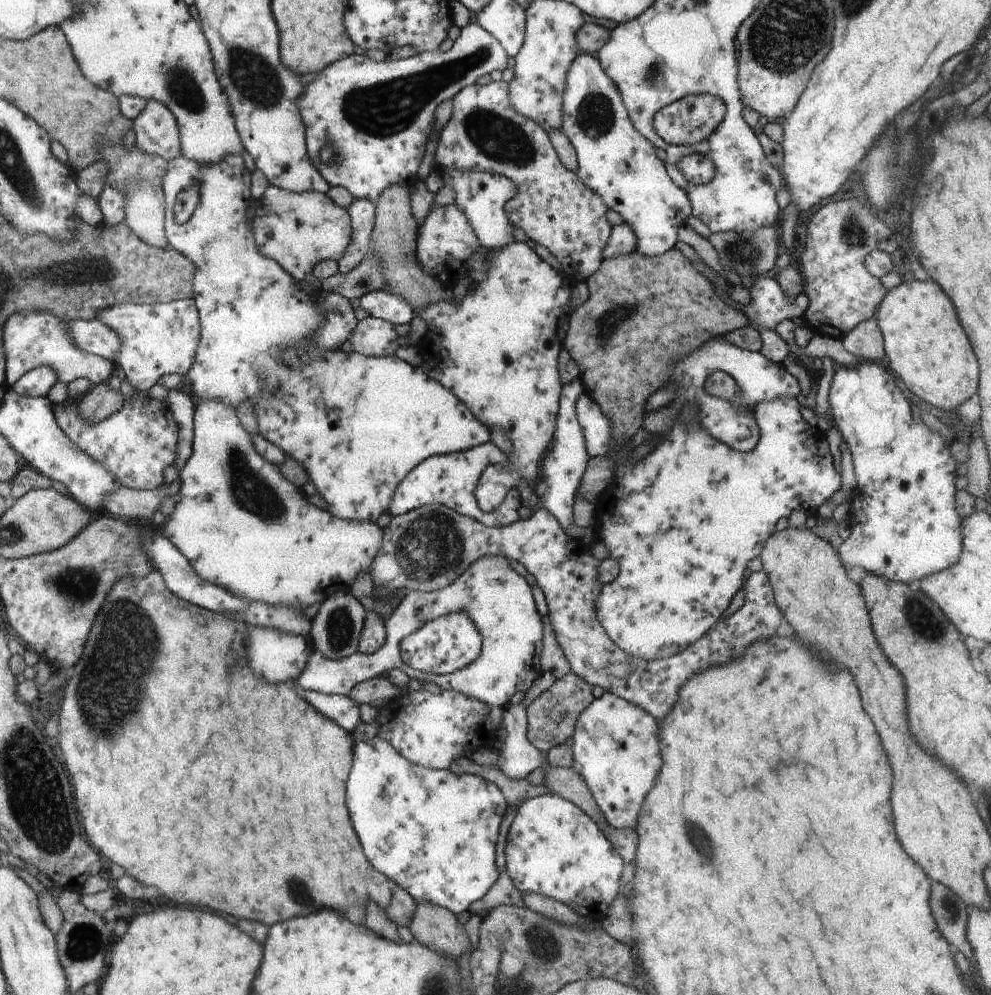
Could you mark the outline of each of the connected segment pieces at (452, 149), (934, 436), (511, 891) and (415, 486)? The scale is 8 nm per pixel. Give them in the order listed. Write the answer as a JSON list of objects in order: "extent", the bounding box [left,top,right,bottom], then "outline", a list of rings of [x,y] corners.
[{"extent":[434,81,613,283],"outline":[[[492,81],[487,86],[469,85],[451,100],[454,108],[451,118],[440,132],[438,149],[434,154],[435,165],[508,178],[512,186],[516,186],[516,192],[506,206],[506,218],[512,227],[521,228],[535,243],[545,246],[556,257],[562,273],[573,283],[578,281],[576,274],[580,276],[580,281],[585,281],[600,270],[602,250],[607,246],[613,228],[606,218],[609,207],[604,204],[600,194],[590,190],[574,172],[564,168],[547,133],[538,126],[538,122],[520,116],[520,112],[512,108],[508,84]]]},{"extent":[829,361,964,585],"outline":[[[861,361],[856,366],[837,366],[832,386],[830,386],[829,402],[832,409],[833,422],[840,433],[842,433],[843,440],[846,441],[846,446],[848,446],[851,453],[857,481],[853,499],[849,502],[850,519],[845,528],[844,541],[842,546],[840,546],[839,559],[841,563],[854,566],[854,568],[858,566],[865,573],[876,574],[886,578],[886,580],[913,585],[917,585],[922,578],[938,574],[938,572],[954,566],[960,560],[960,554],[962,554],[962,540],[964,540],[964,536],[962,536],[962,522],[964,522],[964,517],[960,516],[958,510],[956,510],[958,508],[956,506],[956,494],[958,494],[956,489],[958,474],[956,474],[956,470],[958,462],[950,450],[953,441],[947,442],[938,431],[933,431],[917,417],[915,409],[901,393],[901,390],[896,387],[894,378],[879,363]]]},{"extent":[469,868,525,915],"outline":[[[506,868],[499,874],[498,880],[492,885],[484,898],[470,904],[469,911],[472,915],[478,915],[482,910],[490,911],[504,905],[525,907],[521,892],[516,890]]]},{"extent":[388,441,523,528],"outline":[[[490,441],[480,444],[474,449],[458,452],[453,456],[426,458],[412,472],[406,474],[399,486],[396,486],[396,492],[392,494],[392,500],[390,500],[388,513],[394,517],[422,506],[440,504],[458,512],[458,514],[474,518],[486,527],[496,528],[513,524],[520,519],[519,510],[523,506],[521,494],[517,488],[512,488],[507,493],[507,499],[498,508],[489,512],[481,510],[475,498],[475,489],[482,472],[489,465],[502,464],[504,466],[506,462],[508,462],[508,455]]]}]

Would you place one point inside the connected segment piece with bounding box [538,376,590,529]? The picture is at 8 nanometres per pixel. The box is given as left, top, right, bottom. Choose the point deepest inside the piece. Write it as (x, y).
(561, 470)

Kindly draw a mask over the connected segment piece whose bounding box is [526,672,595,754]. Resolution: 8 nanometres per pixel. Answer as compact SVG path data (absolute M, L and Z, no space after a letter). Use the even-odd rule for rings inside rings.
M568 672L566 676L556 680L548 690L541 692L542 694L526 709L528 720L526 736L532 742L532 746L546 754L550 748L565 744L566 740L574 734L576 720L582 714L582 710L595 700L592 688L586 680L583 680L574 672Z

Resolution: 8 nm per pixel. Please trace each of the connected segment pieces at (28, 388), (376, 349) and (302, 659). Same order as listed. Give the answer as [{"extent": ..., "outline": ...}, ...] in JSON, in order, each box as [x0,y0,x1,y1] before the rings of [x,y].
[{"extent":[12,366,58,398],"outline":[[[36,366],[28,370],[20,380],[13,386],[12,390],[20,396],[30,396],[31,398],[46,397],[52,386],[57,383],[58,376],[52,370],[52,366]]]},{"extent":[348,316,398,357],"outline":[[[370,316],[357,322],[348,341],[352,344],[353,353],[388,357],[398,350],[398,337],[390,323]]]},{"extent":[246,626,313,682],"outline":[[[248,626],[246,646],[248,646],[248,664],[254,670],[254,674],[264,682],[296,680],[300,674],[304,673],[310,650],[313,648],[307,638],[280,634],[276,630],[264,630],[258,626]]]}]

